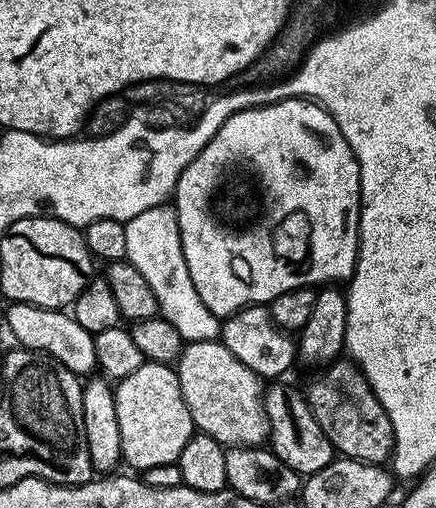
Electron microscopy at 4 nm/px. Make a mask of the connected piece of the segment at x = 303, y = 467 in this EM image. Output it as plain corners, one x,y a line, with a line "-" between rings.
281,383
268,384
263,395
270,448
285,464
293,467
295,473
310,475
321,471
321,467
335,460
337,456
335,448
331,446
325,431
321,431
321,423
317,423
313,411
307,406
306,396
300,390
298,393
287,385
277,384

